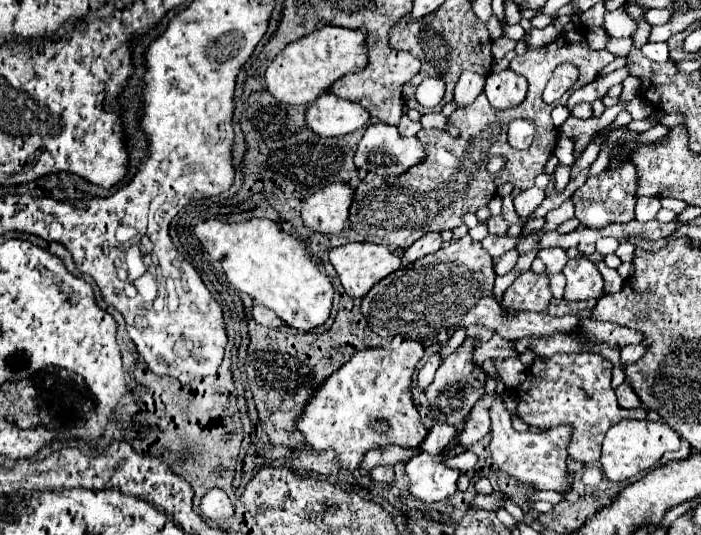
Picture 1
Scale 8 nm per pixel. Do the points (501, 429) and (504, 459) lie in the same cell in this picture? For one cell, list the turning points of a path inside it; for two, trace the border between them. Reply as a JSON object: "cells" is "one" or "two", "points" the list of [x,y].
{"cells":"one","points":[[504,444]]}

